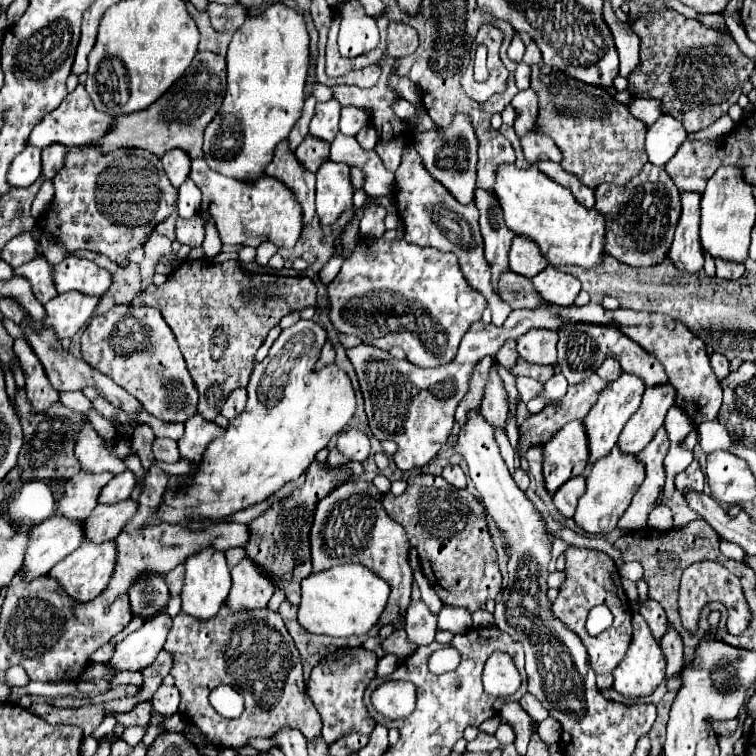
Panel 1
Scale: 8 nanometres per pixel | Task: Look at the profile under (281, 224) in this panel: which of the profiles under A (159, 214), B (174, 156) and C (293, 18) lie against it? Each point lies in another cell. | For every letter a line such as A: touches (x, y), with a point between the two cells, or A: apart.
A: apart
B: touches (190, 167)
C: touches (228, 175)

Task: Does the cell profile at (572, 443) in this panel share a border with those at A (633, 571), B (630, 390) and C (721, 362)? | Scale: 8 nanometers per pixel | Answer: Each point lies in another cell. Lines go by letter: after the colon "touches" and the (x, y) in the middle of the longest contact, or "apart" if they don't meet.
A: apart
B: touches (588, 441)
C: apart

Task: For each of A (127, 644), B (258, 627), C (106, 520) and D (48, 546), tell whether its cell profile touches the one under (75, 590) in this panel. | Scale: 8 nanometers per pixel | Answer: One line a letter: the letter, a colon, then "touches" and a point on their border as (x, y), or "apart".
A: apart
B: apart
C: touches (100, 541)
D: touches (65, 557)

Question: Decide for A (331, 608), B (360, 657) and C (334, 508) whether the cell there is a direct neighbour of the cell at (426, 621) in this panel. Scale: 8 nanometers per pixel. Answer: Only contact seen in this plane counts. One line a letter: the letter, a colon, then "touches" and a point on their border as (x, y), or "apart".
A: apart
B: apart
C: touches (405, 614)

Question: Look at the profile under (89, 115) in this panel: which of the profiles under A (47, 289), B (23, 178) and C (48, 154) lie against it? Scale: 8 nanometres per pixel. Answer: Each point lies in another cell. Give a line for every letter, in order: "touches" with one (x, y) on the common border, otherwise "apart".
A: apart
B: touches (34, 146)
C: touches (54, 143)

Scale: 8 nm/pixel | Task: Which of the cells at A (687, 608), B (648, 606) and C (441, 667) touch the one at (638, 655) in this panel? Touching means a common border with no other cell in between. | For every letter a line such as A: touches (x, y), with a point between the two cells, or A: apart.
A: apart
B: touches (649, 626)
C: apart

